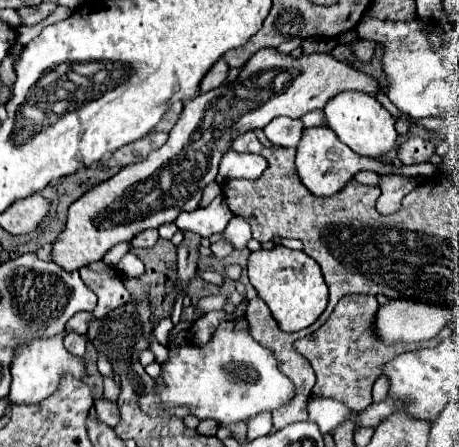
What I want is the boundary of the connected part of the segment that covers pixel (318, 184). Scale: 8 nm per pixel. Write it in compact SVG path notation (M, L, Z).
M326 124L322 126L312 126L312 128L304 128L302 132L302 140L298 144L298 154L296 154L296 166L298 166L298 174L302 184L316 196L332 196L338 190L342 190L342 186L354 178L356 172L360 170L374 170L379 175L382 174L402 174L405 176L422 175L424 177L432 177L434 174L442 173L439 165L432 163L422 163L411 166L402 166L394 168L394 166L384 166L382 162L376 162L372 158L366 156L358 156L352 150L348 150L348 146L344 146L338 138L336 132L332 128L328 128Z

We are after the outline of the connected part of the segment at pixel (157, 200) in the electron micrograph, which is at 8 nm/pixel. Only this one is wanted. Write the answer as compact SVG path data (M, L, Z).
M276 48L258 50L240 68L236 80L224 82L216 90L198 94L184 104L180 120L160 150L154 150L144 162L124 166L116 176L94 186L70 206L66 230L52 248L54 264L74 272L102 260L112 246L130 242L146 228L174 222L180 212L198 210L202 190L208 182L216 180L220 160L234 138L248 130L264 128L278 116L302 118L306 112L322 110L328 98L344 90L362 90L376 96L378 82L342 64L330 52L292 58Z

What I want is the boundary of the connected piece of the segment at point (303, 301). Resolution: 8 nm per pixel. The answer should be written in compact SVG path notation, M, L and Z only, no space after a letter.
M276 246L272 250L258 250L250 254L248 276L258 296L268 304L280 330L298 332L312 324L326 308L328 286L322 278L320 266L304 252Z

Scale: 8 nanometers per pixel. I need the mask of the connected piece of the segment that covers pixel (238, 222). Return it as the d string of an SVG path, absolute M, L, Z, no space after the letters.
M232 216L232 220L228 222L228 226L226 226L224 234L210 236L210 240L212 240L212 242L216 242L216 240L220 240L220 238L228 238L228 240L234 244L234 248L236 248L236 250L242 250L242 248L246 248L248 240L252 238L250 224L248 224L244 218L240 218L240 216Z

